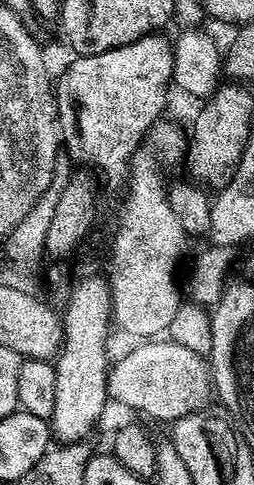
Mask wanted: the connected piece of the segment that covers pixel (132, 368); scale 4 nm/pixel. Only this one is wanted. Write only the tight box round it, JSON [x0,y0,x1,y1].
[106,341,213,423]

